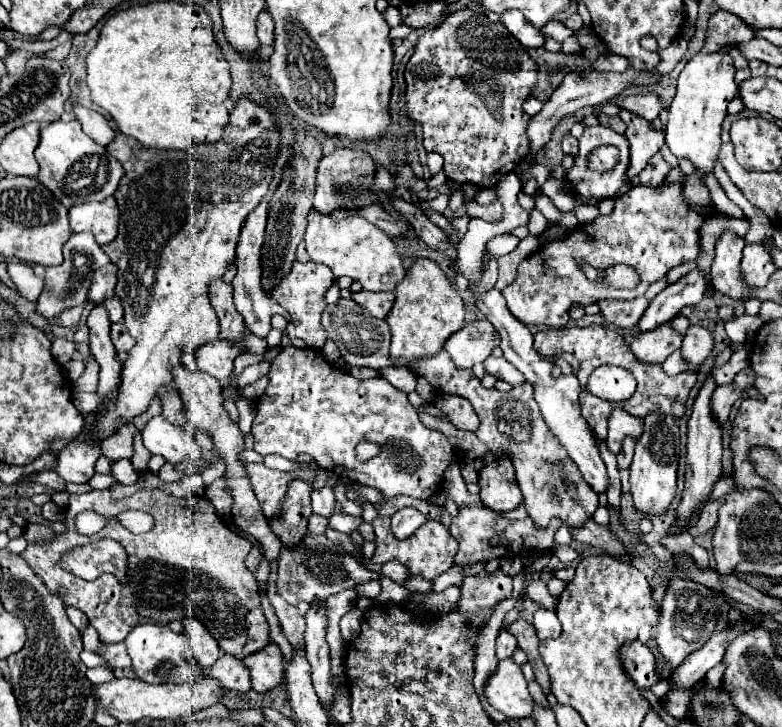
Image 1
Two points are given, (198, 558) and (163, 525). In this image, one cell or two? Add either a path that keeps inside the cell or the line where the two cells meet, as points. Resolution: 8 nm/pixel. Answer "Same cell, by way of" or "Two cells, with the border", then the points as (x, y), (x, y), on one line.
Same cell, by way of (185, 543)

